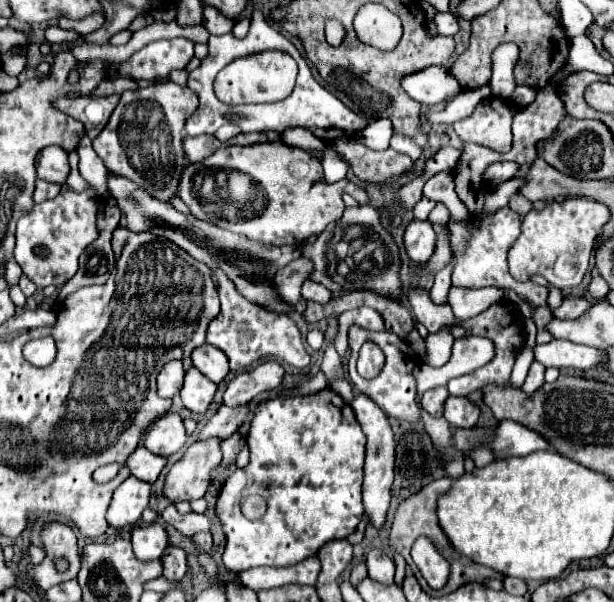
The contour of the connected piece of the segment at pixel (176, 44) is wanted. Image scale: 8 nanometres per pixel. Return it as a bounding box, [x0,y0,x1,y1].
[117,38,193,80]

